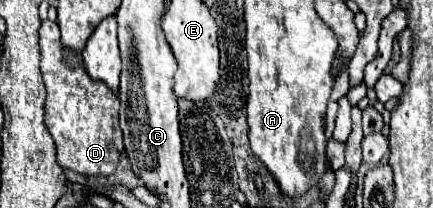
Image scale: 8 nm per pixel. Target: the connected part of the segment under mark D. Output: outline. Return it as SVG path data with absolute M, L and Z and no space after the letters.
M45 20L39 28L39 46L41 46L41 74L47 88L47 100L45 100L45 124L57 144L57 162L73 172L85 174L85 176L107 176L113 174L119 156L123 152L123 134L119 128L119 98L113 90L107 90L107 84L95 82L85 70L83 60L79 54L67 50L61 44L59 38L59 24Z

